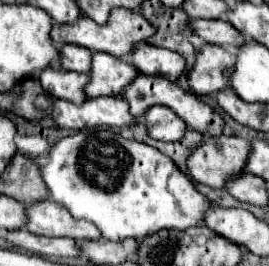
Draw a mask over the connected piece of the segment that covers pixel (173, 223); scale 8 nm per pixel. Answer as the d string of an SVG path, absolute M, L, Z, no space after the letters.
M82 129L74 135L62 137L50 147L46 163L40 165L40 175L46 183L48 199L66 207L76 219L94 223L108 241L120 241L126 237L140 239L158 229L188 229L202 223L204 211L210 207L210 201L196 191L192 181L170 161L170 157L130 135L122 135L116 129Z

